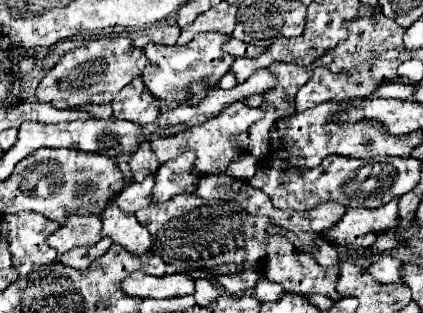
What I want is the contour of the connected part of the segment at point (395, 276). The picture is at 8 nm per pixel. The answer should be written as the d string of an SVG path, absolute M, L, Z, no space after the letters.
M379 254L375 256L375 264L371 264L367 268L367 272L371 276L375 276L377 282L403 282L403 274L401 274L401 266L403 262L397 260L391 254Z

